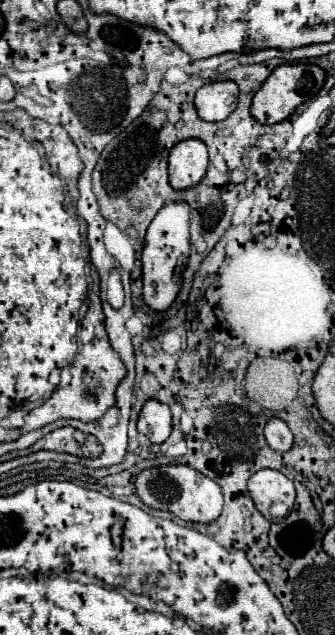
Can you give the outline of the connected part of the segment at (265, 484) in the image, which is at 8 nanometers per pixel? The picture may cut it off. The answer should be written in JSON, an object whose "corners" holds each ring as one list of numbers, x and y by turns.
{"corners":[[258,470,250,480,248,480,248,492,250,498,254,502,254,506,258,508,258,512,268,518,274,520,268,514,268,506,274,502,284,502,288,504,288,508,294,506,294,484,290,478,286,478,282,472,278,470]]}

